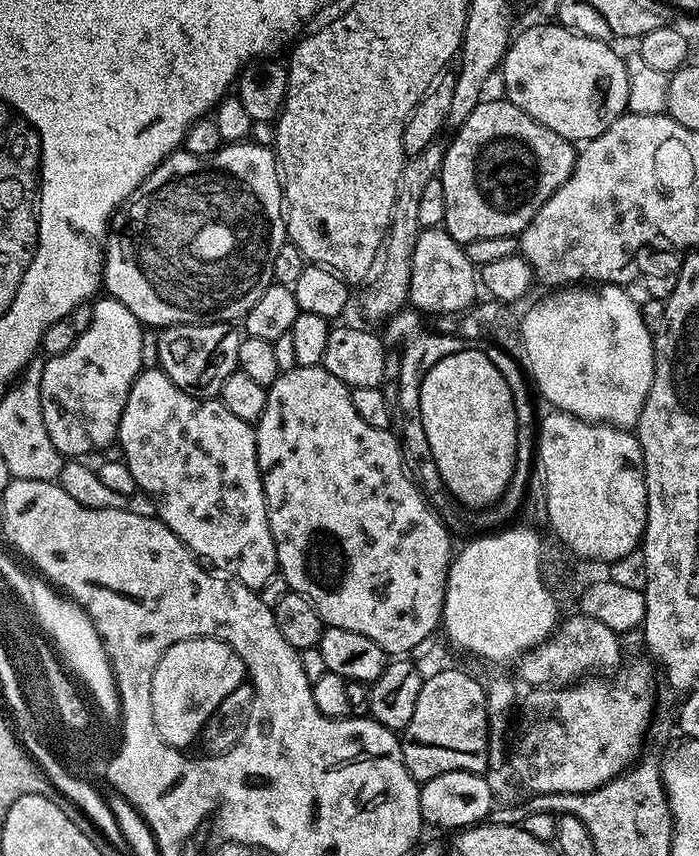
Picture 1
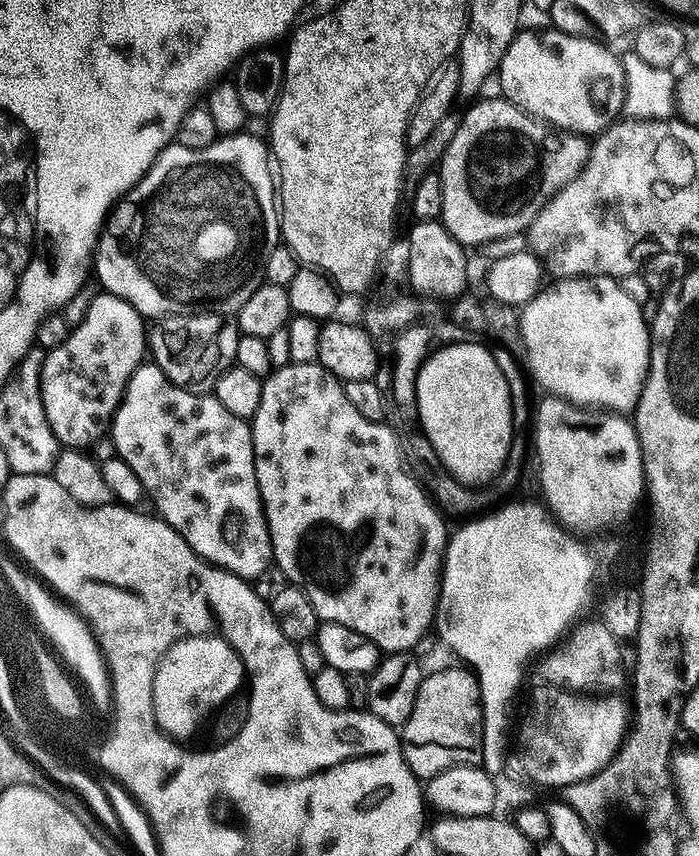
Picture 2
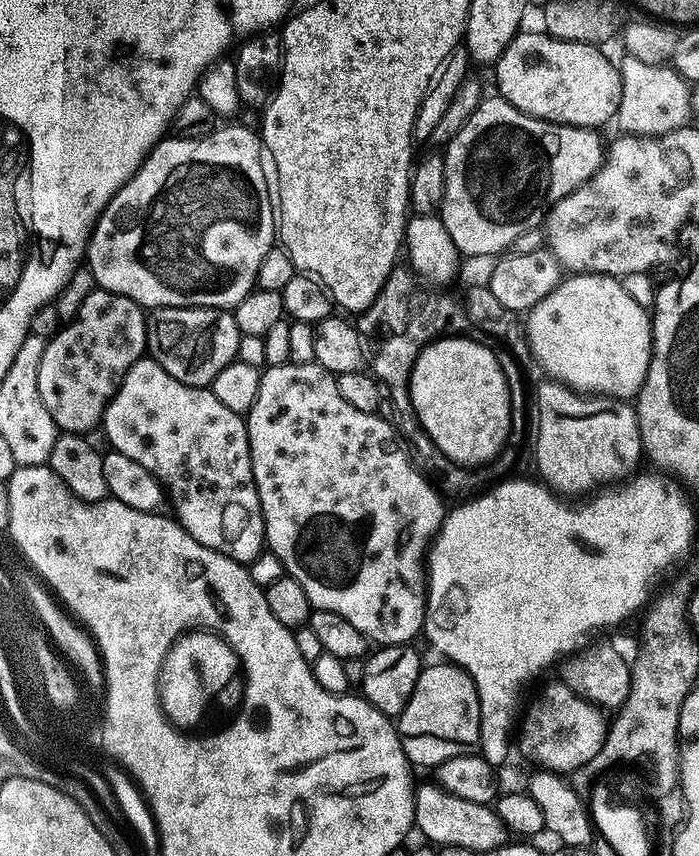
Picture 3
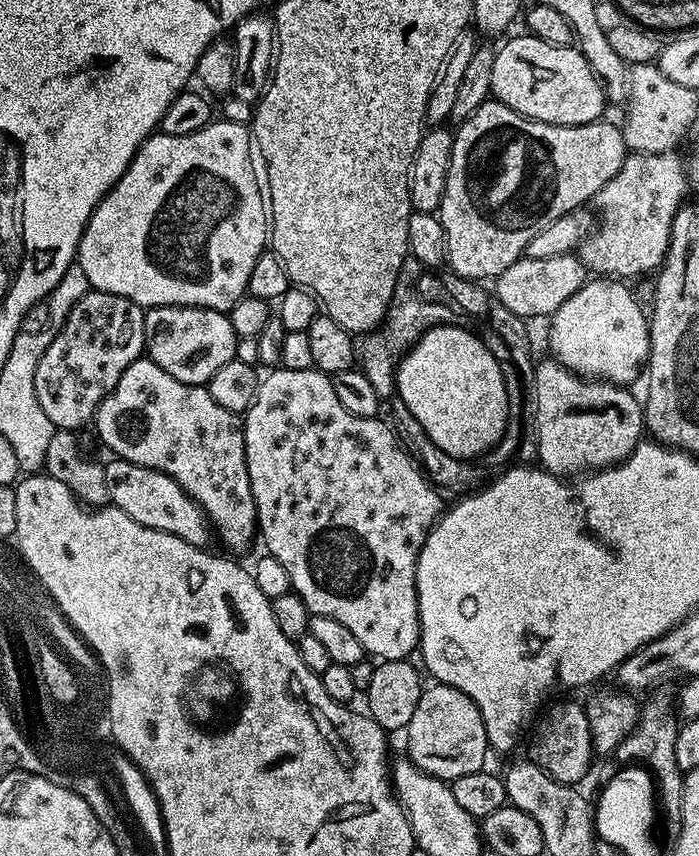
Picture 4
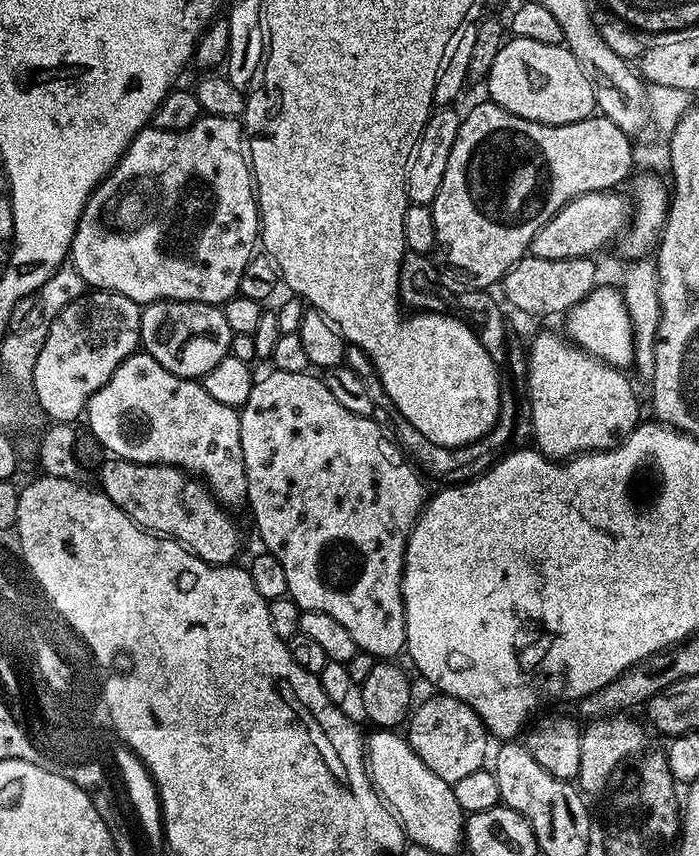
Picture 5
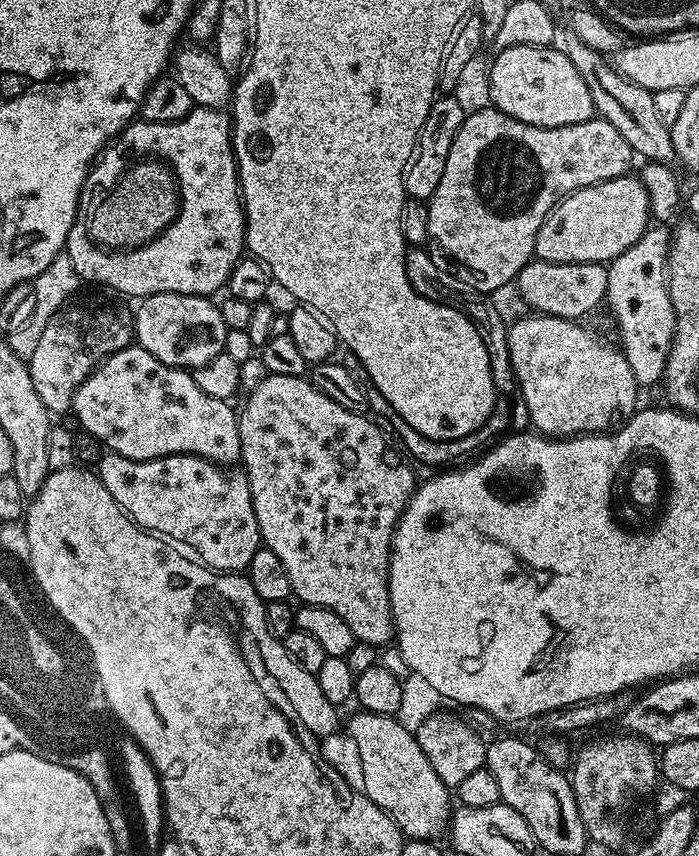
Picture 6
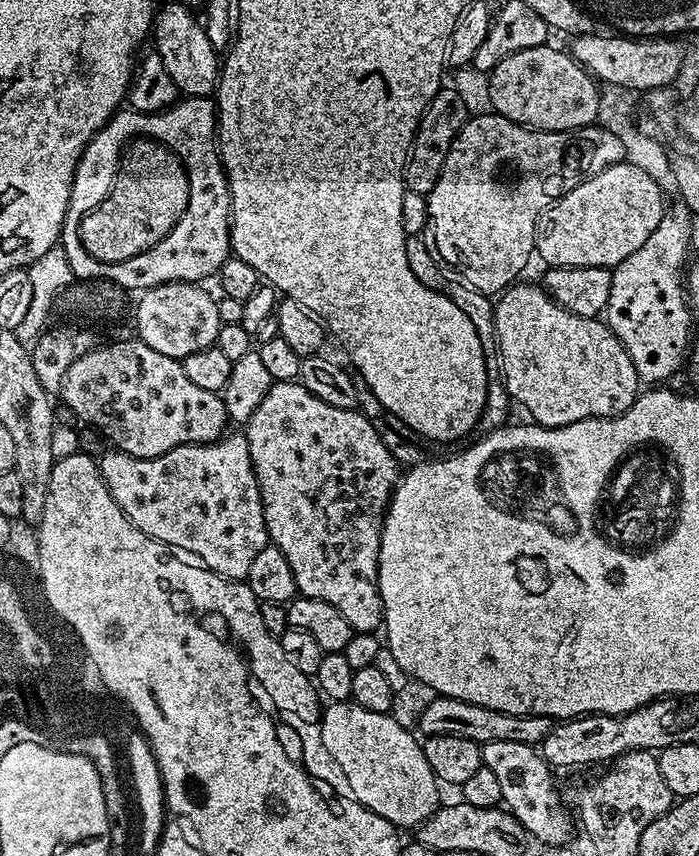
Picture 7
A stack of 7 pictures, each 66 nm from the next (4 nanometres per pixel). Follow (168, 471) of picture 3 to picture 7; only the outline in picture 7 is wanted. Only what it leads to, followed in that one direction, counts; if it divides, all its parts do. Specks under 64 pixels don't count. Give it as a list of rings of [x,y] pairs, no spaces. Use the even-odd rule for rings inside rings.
[[[138,338],[131,339],[101,343],[82,354],[82,358],[66,370],[62,397],[65,406],[78,419],[84,420],[80,422],[98,431],[109,445],[138,458],[161,456],[183,444],[212,444],[225,435],[227,428],[224,427],[229,426],[230,419],[223,395],[202,390],[202,386],[190,382],[181,361],[158,354],[158,350],[150,350],[150,346]]]

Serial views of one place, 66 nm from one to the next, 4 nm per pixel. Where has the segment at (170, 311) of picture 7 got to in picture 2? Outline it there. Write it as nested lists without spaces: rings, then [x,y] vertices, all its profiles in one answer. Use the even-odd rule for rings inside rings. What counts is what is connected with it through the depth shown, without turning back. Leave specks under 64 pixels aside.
[[[177,312],[174,316],[162,316],[155,321],[156,324],[147,329],[146,348],[150,353],[151,363],[156,364],[179,388],[185,388],[191,392],[211,393],[216,387],[218,378],[236,362],[238,350],[238,338],[241,331],[237,327],[237,321],[225,318],[219,312]]]

